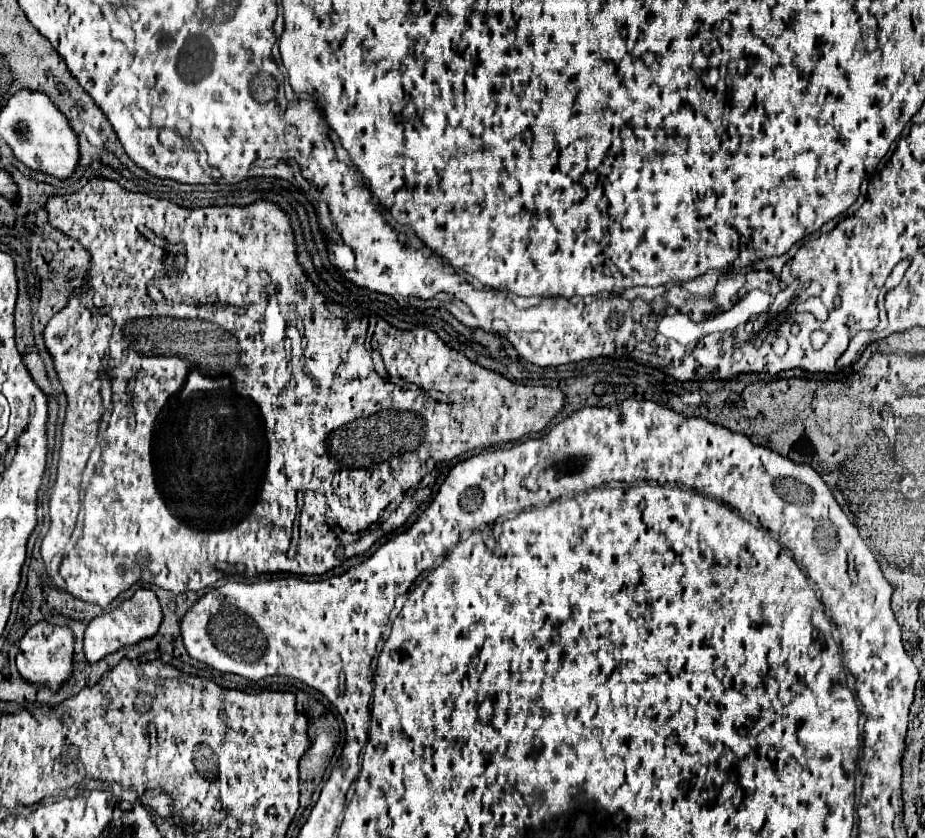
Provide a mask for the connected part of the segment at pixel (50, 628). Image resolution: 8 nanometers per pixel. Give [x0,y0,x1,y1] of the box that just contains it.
[16,621,74,689]

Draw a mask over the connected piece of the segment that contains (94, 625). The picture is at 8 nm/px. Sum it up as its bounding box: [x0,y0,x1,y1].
[84,589,162,663]

